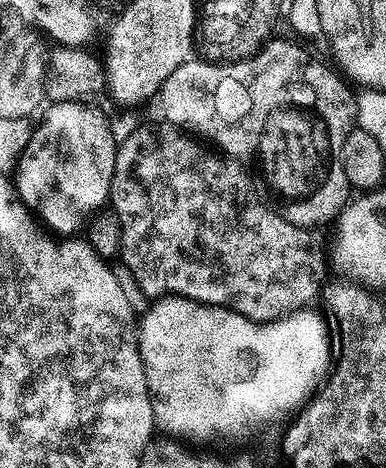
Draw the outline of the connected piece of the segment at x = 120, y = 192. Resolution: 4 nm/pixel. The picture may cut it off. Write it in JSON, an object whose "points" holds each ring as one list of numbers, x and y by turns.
{"points":[[164,121,145,123,138,131,131,132,125,140,123,138,120,140,115,157,115,169,111,177,108,206,113,207,114,213,117,214,115,224,120,231,119,259,125,262,122,263,124,270,129,271,131,277,135,277,137,287,146,300,149,298,157,301,162,297,176,297,181,301,200,303,214,309,228,309,234,315,241,316,254,325,274,324,285,315,290,315,292,311,308,308,312,304,309,302,312,299,314,302,318,298,323,286,321,263,317,260,317,251,313,248,312,237,309,236,312,234,306,228,291,225,291,221,287,221,279,212,273,210,260,194,257,196,251,188,245,187,249,179,251,180,251,175,237,160,221,153,208,155,204,149,206,150,194,136]]}

